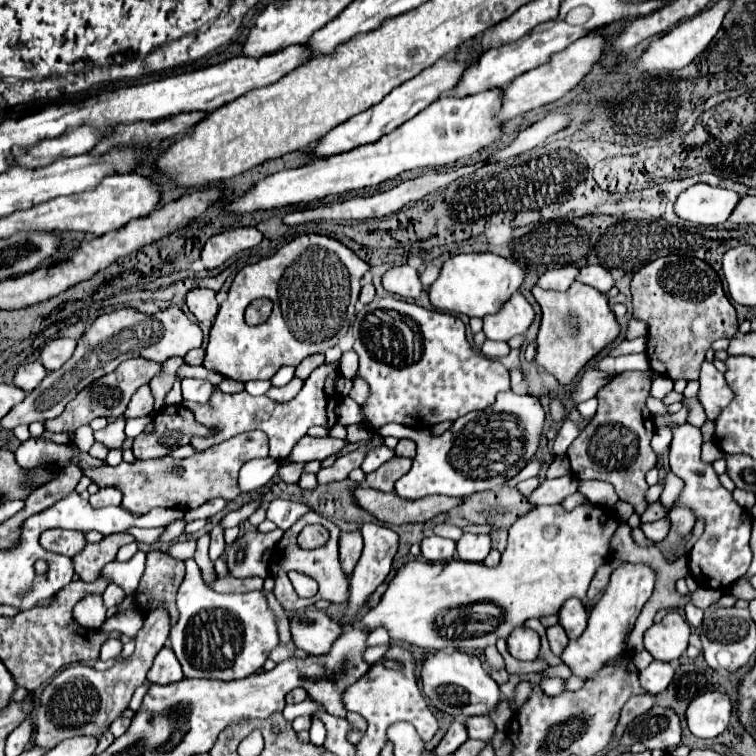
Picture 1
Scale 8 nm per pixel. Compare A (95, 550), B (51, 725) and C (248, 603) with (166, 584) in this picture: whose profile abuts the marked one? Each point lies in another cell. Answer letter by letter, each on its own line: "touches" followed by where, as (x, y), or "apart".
A: apart
B: touches (165, 609)
C: touches (176, 595)

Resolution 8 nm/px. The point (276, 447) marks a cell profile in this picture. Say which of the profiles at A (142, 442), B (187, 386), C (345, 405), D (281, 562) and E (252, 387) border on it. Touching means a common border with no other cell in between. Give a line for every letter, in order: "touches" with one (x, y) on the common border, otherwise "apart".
A: touches (195, 419)
B: touches (199, 402)
C: touches (335, 407)
D: apart
E: touches (253, 395)

